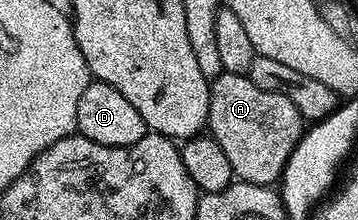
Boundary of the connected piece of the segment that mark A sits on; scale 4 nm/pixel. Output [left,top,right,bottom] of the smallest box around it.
[208,72,304,186]

